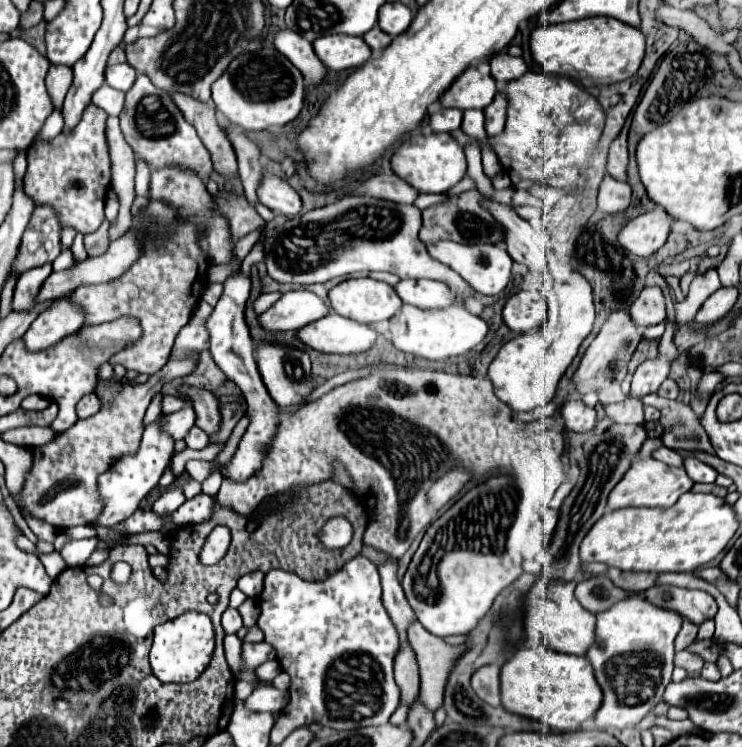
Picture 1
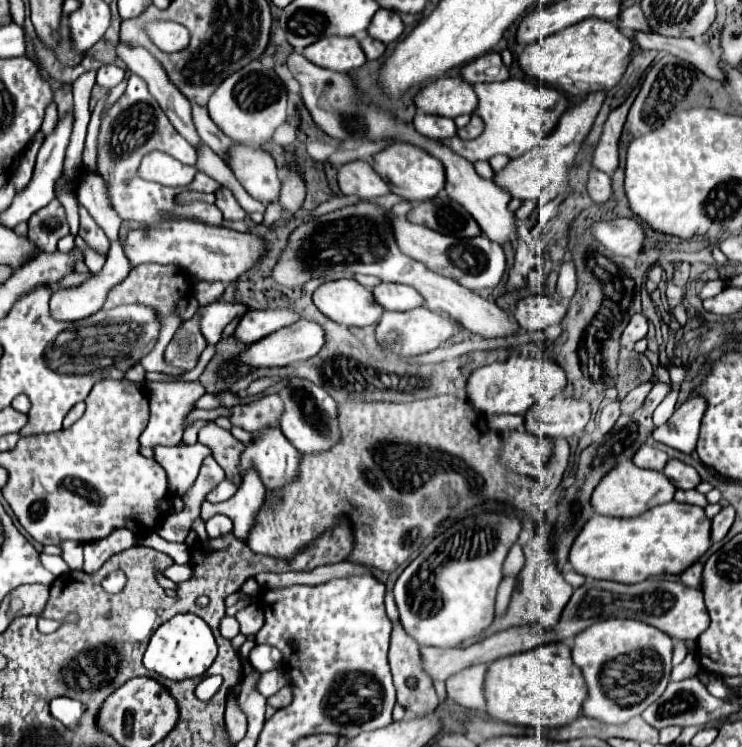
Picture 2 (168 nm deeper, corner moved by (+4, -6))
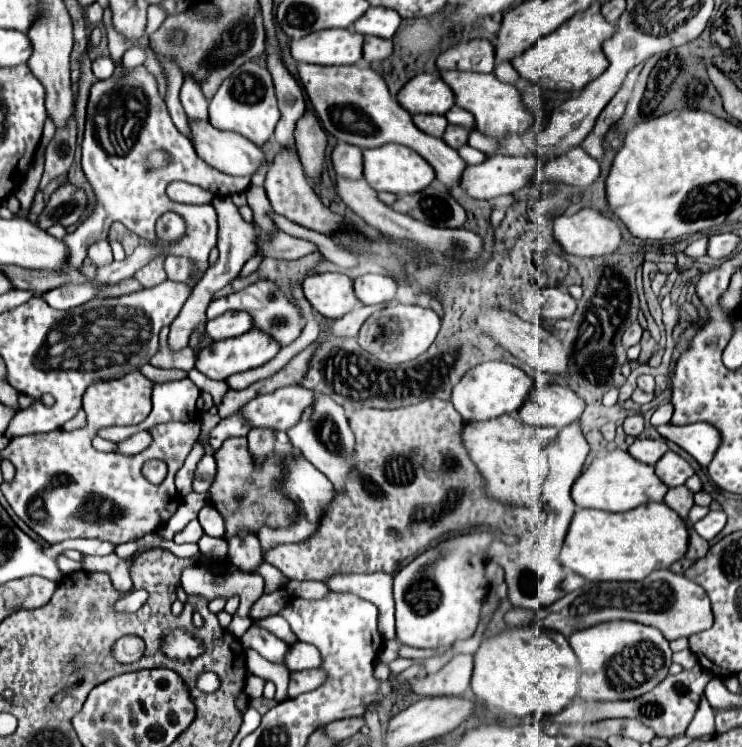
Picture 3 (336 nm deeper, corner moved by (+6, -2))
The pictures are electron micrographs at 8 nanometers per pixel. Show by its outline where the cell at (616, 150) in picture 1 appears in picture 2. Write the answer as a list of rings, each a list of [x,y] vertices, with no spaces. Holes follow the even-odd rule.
[[[632,92],[624,104],[620,104],[618,108],[614,108],[602,128],[602,136],[600,136],[600,142],[596,144],[594,148],[594,156],[592,156],[592,166],[596,164],[598,170],[606,172],[606,174],[612,174],[616,168],[618,168],[618,138],[620,138],[620,132],[622,132],[622,126],[624,126],[624,120],[626,120],[626,114],[632,106],[632,100],[634,100],[634,94]]]

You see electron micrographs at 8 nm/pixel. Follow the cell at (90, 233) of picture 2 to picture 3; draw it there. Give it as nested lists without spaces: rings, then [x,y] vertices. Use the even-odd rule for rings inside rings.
[[[100,240],[100,242],[92,244],[92,246],[90,246],[90,250],[88,250],[88,258],[92,260],[92,264],[94,264],[94,266],[110,264],[110,262],[112,262],[112,250],[110,250],[108,240]]]

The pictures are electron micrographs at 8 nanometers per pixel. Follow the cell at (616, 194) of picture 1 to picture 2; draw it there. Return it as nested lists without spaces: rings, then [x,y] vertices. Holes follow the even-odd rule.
[[[592,168],[592,170],[590,170],[590,174],[588,174],[586,190],[588,190],[590,198],[592,198],[596,204],[604,204],[604,202],[612,196],[610,176],[608,176],[608,174],[604,174],[604,172],[598,172],[596,168]]]

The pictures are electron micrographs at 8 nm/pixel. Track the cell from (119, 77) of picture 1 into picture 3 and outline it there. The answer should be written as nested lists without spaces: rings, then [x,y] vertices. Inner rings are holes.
[[[96,58],[96,60],[92,62],[92,72],[94,72],[94,76],[96,76],[98,80],[110,78],[112,72],[114,72],[114,62],[112,62],[112,58]]]

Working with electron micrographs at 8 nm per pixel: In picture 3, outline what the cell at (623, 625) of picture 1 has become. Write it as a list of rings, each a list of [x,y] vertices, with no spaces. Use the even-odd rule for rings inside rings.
[[[602,622],[576,630],[568,638],[580,662],[580,698],[582,700],[632,700],[654,690],[670,668],[672,650],[668,640],[652,626],[638,622]]]

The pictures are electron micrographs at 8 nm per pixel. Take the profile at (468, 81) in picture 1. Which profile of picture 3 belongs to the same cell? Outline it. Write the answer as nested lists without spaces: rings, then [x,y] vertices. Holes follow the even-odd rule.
[[[418,74],[398,92],[398,102],[410,114],[446,114],[456,98],[442,76]]]

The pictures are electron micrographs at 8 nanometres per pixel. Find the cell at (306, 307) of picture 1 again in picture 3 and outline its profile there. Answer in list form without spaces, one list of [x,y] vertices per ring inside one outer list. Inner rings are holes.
[[[230,310],[230,312],[206,322],[206,334],[212,340],[234,338],[234,336],[246,334],[252,328],[254,328],[252,316],[248,312],[234,312],[234,310]]]

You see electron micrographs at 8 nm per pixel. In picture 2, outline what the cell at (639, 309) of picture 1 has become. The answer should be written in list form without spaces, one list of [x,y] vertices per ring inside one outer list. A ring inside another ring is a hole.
[[[634,314],[630,324],[626,326],[626,330],[622,333],[620,337],[621,349],[626,348],[626,350],[634,350],[636,342],[646,338],[646,332],[648,332],[648,320],[642,316],[642,314]]]

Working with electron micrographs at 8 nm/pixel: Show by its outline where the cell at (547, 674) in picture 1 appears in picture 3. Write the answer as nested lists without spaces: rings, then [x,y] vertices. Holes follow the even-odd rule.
[[[512,628],[498,636],[484,638],[478,652],[474,654],[476,668],[472,676],[472,692],[476,700],[494,714],[524,718],[528,714],[558,714],[578,694],[578,660],[568,640],[560,632],[548,632],[544,628]]]

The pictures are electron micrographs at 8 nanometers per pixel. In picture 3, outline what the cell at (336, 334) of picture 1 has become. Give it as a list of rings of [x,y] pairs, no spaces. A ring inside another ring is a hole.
[[[252,330],[246,332],[244,336],[236,336],[236,338],[228,338],[228,340],[220,340],[220,342],[212,342],[212,346],[206,346],[198,352],[196,358],[196,368],[206,374],[212,380],[226,380],[232,374],[238,372],[246,372],[258,366],[264,366],[266,362],[270,362],[276,354],[280,352],[280,344],[266,332],[262,330]]]

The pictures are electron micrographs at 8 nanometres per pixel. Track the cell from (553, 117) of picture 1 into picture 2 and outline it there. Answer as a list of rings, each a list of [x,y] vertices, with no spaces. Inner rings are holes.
[[[516,78],[490,84],[472,84],[472,88],[478,96],[478,108],[474,114],[484,120],[484,132],[474,140],[460,140],[458,136],[442,140],[448,148],[470,162],[490,160],[494,154],[506,154],[512,160],[526,154],[556,128],[560,114],[564,114],[568,108],[568,100],[558,90],[548,86],[534,86]]]

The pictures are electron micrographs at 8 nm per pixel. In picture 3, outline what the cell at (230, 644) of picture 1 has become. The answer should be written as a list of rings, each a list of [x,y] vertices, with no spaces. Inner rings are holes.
[[[234,616],[232,622],[230,622],[230,626],[228,626],[228,630],[230,630],[236,638],[240,638],[250,626],[252,626],[252,620],[250,620],[250,618],[238,618],[238,616]]]

